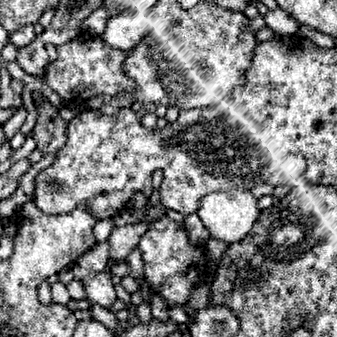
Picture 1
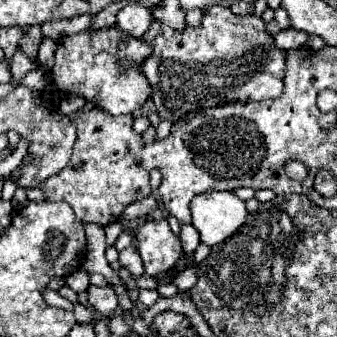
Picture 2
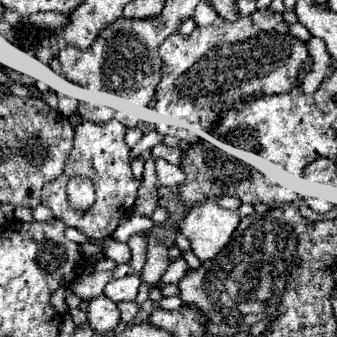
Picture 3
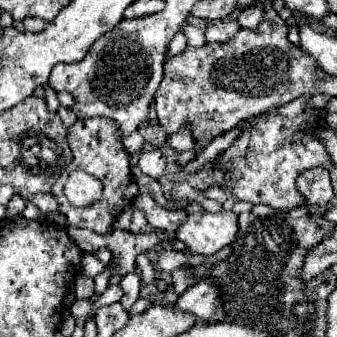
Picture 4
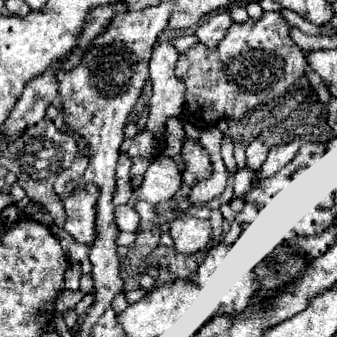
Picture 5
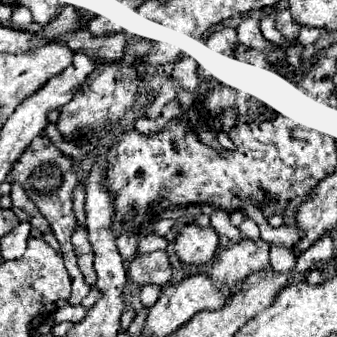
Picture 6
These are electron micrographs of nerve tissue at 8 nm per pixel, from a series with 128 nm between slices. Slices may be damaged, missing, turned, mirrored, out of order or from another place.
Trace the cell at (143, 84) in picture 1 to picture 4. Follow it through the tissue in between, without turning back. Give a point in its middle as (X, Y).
(211, 88)

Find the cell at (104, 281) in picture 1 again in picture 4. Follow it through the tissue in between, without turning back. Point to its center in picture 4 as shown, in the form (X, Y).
(111, 319)

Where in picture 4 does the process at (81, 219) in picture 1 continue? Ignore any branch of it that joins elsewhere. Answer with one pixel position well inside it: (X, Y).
(14, 301)

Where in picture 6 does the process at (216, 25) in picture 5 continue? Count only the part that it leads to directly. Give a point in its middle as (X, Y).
(221, 45)

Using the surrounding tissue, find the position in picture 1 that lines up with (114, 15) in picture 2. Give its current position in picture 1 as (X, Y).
(118, 18)

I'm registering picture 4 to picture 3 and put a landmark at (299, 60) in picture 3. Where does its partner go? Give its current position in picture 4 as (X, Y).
(295, 68)

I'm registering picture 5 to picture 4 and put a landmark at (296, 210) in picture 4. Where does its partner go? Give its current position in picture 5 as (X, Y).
(309, 223)

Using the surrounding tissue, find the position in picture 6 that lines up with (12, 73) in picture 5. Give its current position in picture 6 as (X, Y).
(13, 87)

